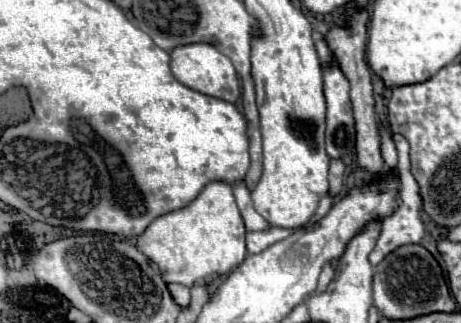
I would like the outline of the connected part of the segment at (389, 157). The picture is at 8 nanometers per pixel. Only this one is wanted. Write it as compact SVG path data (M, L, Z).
M380 126L380 134L382 134L382 158L384 158L384 164L386 164L386 170L396 172L396 164L398 164L396 146L390 138L390 132L386 132L382 126Z

